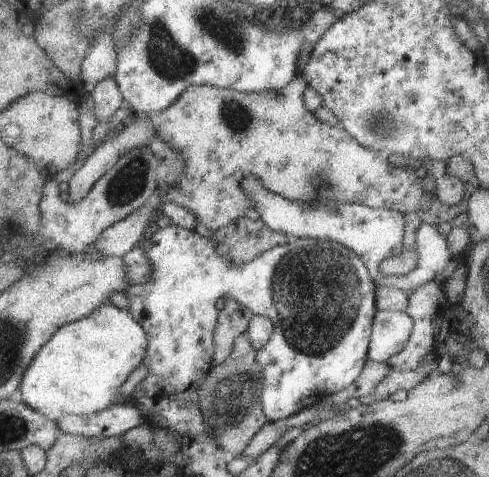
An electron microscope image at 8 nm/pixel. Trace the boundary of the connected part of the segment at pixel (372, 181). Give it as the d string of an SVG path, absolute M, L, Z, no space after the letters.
M298 73L295 80L283 90L269 90L267 93L245 93L211 85L191 86L174 105L151 116L157 128L157 137L171 148L179 150L185 160L189 158L189 164L185 164L177 184L163 192L161 204L173 202L185 206L195 214L199 224L216 232L245 217L247 210L253 208L253 200L242 187L243 180L253 174L267 190L291 202L305 202L311 206L323 206L327 210L339 210L345 204L357 203L376 209L391 209L402 215L419 210L427 212L433 200L425 192L417 170L393 166L389 160L381 158L379 150L361 146L357 138L353 138L341 126L327 126L319 122L303 100L307 87L304 73Z

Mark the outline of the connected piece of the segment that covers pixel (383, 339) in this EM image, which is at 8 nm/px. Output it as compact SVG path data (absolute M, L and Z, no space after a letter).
M377 311L372 330L370 360L388 364L393 356L401 354L414 331L414 320L399 311Z

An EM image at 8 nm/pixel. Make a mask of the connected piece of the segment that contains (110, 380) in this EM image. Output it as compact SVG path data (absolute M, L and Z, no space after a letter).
M110 302L93 310L89 317L61 326L37 353L23 376L21 403L47 418L62 414L89 416L115 404L134 404L132 394L119 396L129 376L147 357L149 340L140 321Z

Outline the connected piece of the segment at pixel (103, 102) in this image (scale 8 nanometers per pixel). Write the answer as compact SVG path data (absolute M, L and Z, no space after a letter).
M107 78L103 82L98 82L95 90L91 93L93 100L93 116L97 122L109 122L111 117L125 102L125 97L121 94L119 83L113 78Z

